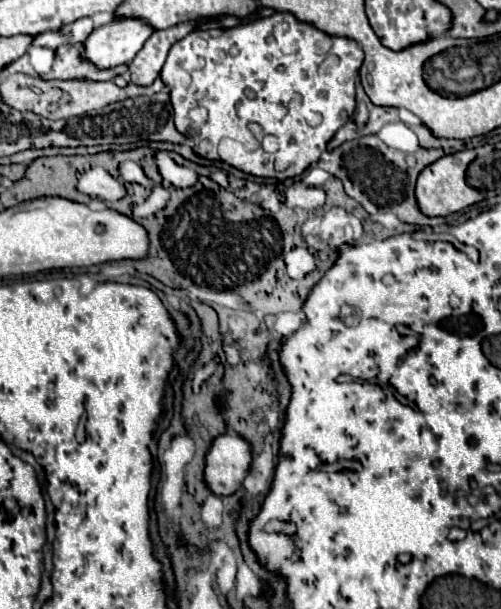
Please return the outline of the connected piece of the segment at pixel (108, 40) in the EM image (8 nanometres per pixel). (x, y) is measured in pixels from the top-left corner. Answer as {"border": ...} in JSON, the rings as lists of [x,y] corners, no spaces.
{"border":[[[112,17],[112,21],[96,27],[90,33],[90,37],[86,39],[86,49],[84,49],[82,55],[100,69],[110,69],[110,67],[116,67],[116,65],[122,65],[122,63],[130,63],[152,33],[154,33],[154,27],[150,23],[146,23],[144,19]]]}

